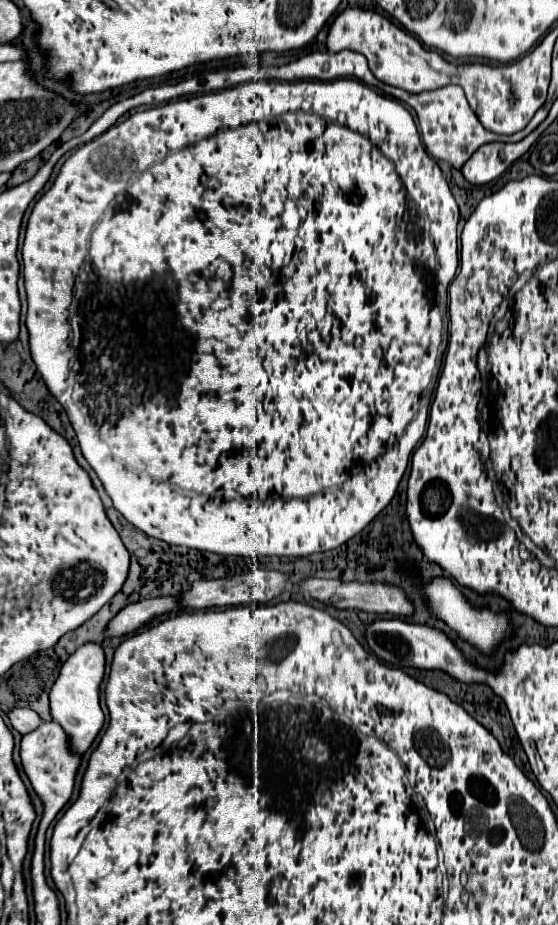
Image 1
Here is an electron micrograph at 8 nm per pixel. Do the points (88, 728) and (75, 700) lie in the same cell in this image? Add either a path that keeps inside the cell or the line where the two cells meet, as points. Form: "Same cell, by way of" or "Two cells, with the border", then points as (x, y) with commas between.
Same cell, by way of (83, 714)

